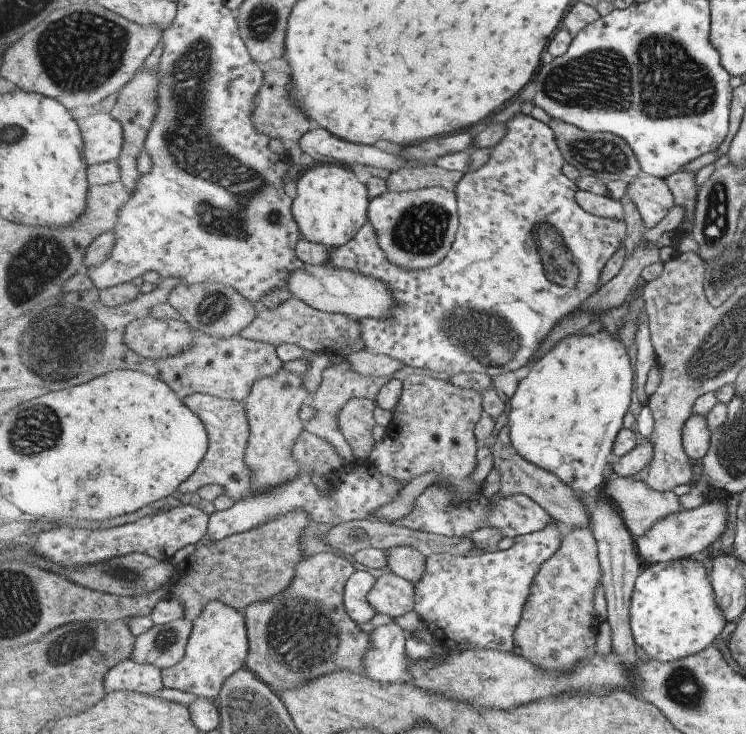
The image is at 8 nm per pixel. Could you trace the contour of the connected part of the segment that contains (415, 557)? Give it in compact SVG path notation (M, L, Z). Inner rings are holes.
M395 547L389 551L391 572L410 580L417 587L426 573L427 557L411 547Z

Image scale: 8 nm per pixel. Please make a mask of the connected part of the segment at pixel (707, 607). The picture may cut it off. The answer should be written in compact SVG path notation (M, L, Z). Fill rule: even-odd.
M683 559L647 567L632 596L631 626L637 645L656 661L676 661L711 647L727 624L710 574L701 561Z

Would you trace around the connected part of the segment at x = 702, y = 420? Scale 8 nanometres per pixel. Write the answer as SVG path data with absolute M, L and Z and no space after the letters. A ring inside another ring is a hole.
M693 415L686 422L686 428L683 435L683 446L687 456L694 460L703 460L710 449L712 432L709 430L706 416Z

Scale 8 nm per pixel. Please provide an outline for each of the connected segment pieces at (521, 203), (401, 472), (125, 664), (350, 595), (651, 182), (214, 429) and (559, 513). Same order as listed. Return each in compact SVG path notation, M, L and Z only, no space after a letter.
M522 110L515 113L512 119L506 123L506 135L503 140L496 144L491 152L491 158L487 164L476 171L465 172L463 178L458 182L455 192L458 194L458 209L460 210L460 227L456 234L452 251L447 258L435 266L417 270L408 269L391 262L387 253L380 245L378 232L367 221L366 225L357 233L357 236L342 247L334 248L330 251L330 260L328 263L333 266L356 272L357 274L373 277L383 281L394 295L394 309L390 313L380 318L365 317L360 320L360 333L366 349L374 351L378 355L389 355L399 362L413 368L424 368L425 370L435 370L435 372L447 372L450 375L456 374L484 374L491 378L499 378L499 374L517 370L527 366L529 360L537 360L536 354L539 347L544 343L547 335L569 314L580 311L582 304L595 293L598 293L600 286L600 276L605 268L605 264L620 249L620 244L626 234L627 224L623 219L612 219L600 217L596 214L587 212L582 206L579 206L576 194L578 193L578 183L571 180L565 173L567 162L559 148L558 141L555 138L554 130L540 122L537 118L525 114Z
M411 375L404 380L402 400L392 412L393 419L387 426L388 433L385 440L376 445L369 459L373 460L381 472L400 481L411 482L429 470L438 472L435 483L449 481L454 486L454 502L470 500L481 489L471 482L469 476L477 466L479 440L476 437L476 428L484 412L482 394L478 390L455 386L449 380L440 380L426 375Z
M133 658L119 663L109 670L104 681L106 692L125 691L146 695L161 694L165 688L162 670L155 665L144 665Z
M355 571L355 574L346 584L345 604L351 618L354 618L359 624L369 622L377 609L371 604L369 594L378 578L365 571Z
M642 173L630 179L625 193L637 206L646 229L657 226L675 205L666 179L653 175Z
M193 393L186 396L182 401L187 406L190 406L191 410L194 410L195 414L198 414L199 418L205 423L207 432L210 435L210 448L201 466L195 471L195 474L183 482L178 490L180 492L197 492L203 486L219 484L223 486L225 495L235 501L241 501L248 495L251 495L252 470L245 460L246 452L250 446L250 418L246 410L245 401L222 399L207 393Z
M505 425L499 432L495 444L491 448L494 454L494 468L502 476L502 487L499 493L504 497L523 493L529 498L535 499L555 521L565 526L566 531L585 529L591 526L591 515L584 500L577 494L574 488L565 484L555 473L545 470L537 463L527 460L512 443L510 426Z

